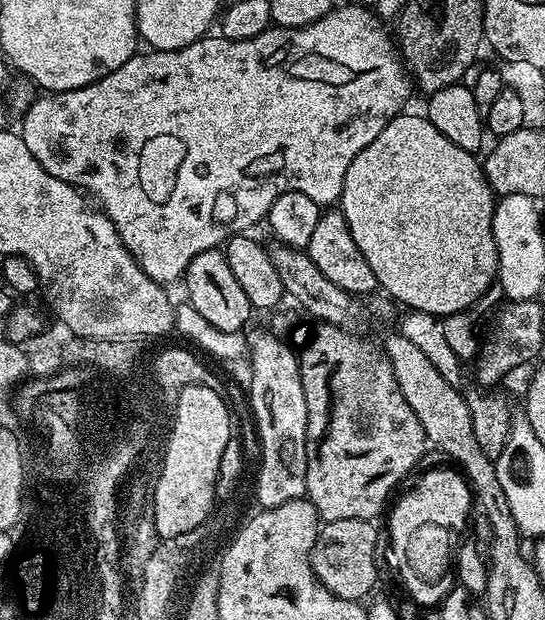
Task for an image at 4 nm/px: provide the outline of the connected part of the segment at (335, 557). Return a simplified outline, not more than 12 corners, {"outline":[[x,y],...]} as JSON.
{"outline":[[365,518],[319,529],[319,584],[358,602],[378,578],[378,530]]}

